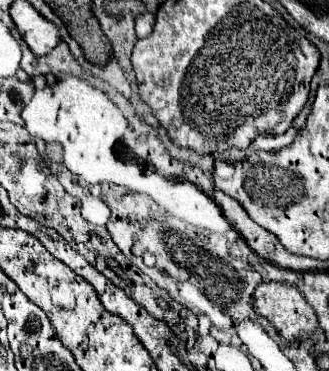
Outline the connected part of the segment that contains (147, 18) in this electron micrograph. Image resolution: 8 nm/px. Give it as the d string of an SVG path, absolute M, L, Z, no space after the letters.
M143 12L136 17L135 31L138 39L148 36L155 24L155 15L149 12Z

